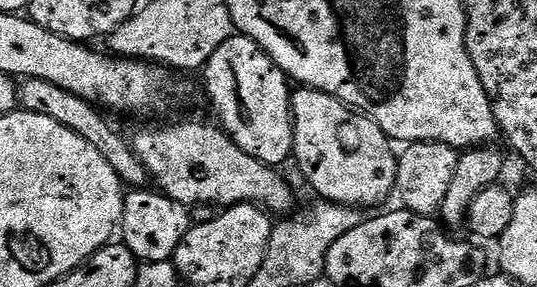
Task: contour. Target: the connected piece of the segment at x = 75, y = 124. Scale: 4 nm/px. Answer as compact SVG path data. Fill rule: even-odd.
M43 79L25 80L19 86L18 101L21 110L40 113L40 117L52 117L52 121L60 121L60 125L72 129L72 133L80 133L80 137L84 137L84 141L93 145L103 155L104 161L112 165L116 177L120 177L120 181L127 188L142 189L147 186L146 166L134 152L133 146L118 136L117 129L106 124L107 116L95 104L88 102L84 97L76 97L76 93L68 93L68 89L60 89L60 85L52 85L52 81Z

